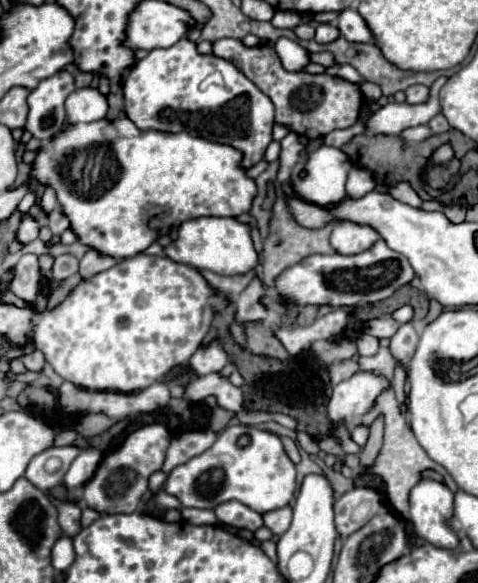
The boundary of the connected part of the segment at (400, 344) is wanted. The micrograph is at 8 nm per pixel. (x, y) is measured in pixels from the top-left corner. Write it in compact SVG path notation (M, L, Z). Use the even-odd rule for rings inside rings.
M412 322L400 324L398 332L390 338L390 350L392 350L394 358L398 362L402 362L404 366L408 366L408 362L416 350L416 344L418 344L418 332Z

